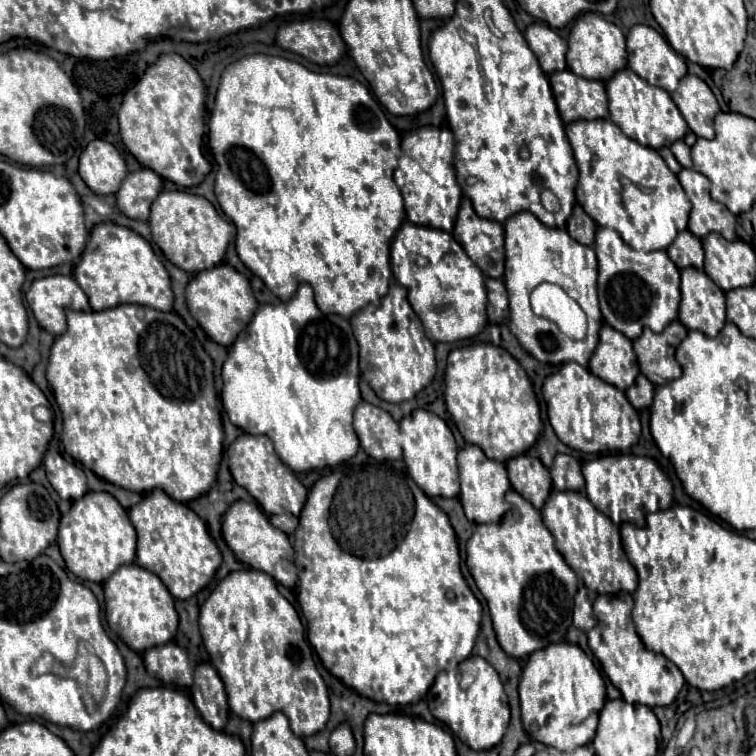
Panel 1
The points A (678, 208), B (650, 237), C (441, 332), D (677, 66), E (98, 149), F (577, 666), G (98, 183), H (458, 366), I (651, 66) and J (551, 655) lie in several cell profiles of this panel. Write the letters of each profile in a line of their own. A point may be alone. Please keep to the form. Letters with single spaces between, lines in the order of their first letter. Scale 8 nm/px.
A B
C
D I
E G
F J
H

